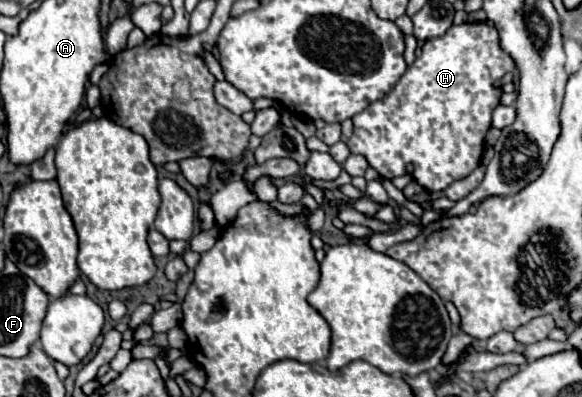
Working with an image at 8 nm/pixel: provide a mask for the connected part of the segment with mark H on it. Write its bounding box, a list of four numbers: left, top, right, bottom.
[347,22,515,192]

